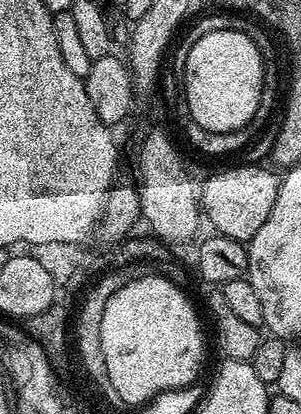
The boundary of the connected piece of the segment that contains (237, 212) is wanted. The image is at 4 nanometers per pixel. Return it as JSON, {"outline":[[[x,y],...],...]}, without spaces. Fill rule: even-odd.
{"outline":[[[238,165],[223,171],[220,175],[211,175],[201,183],[201,211],[212,223],[218,234],[236,239],[246,244],[265,225],[269,213],[273,213],[273,205],[279,193],[280,176],[274,175],[267,165]]]}

